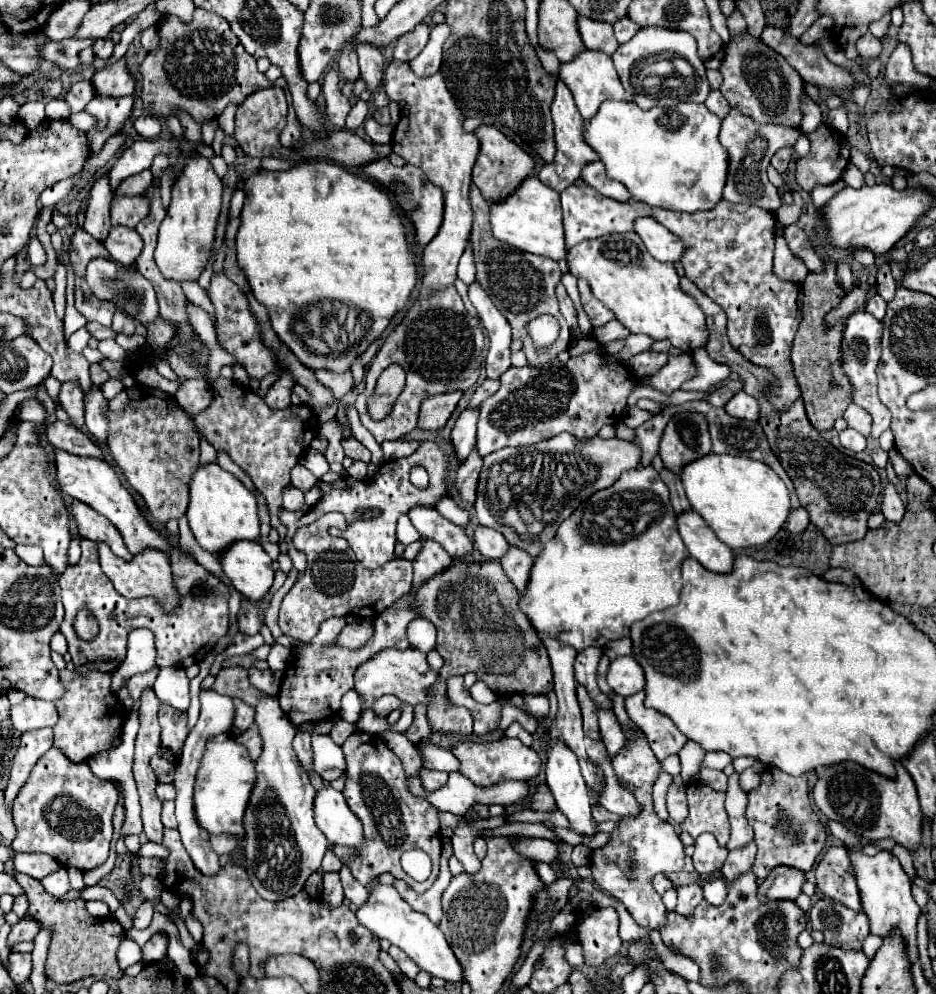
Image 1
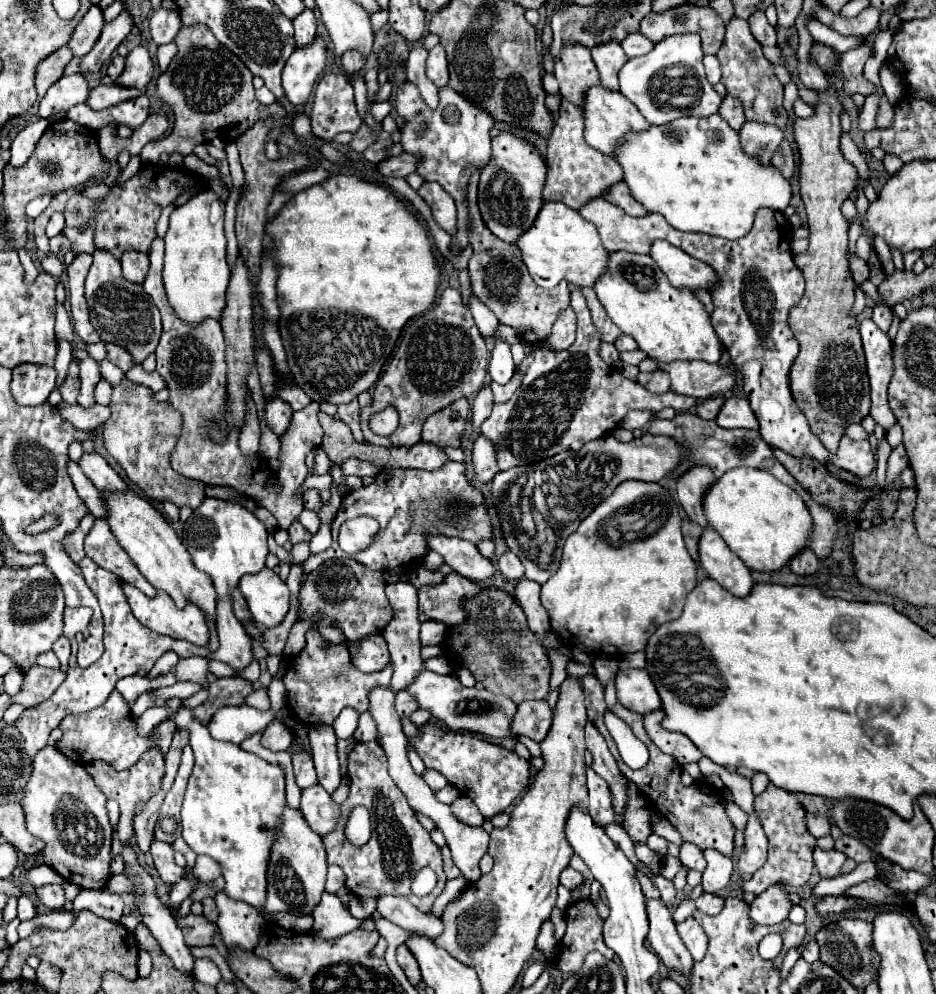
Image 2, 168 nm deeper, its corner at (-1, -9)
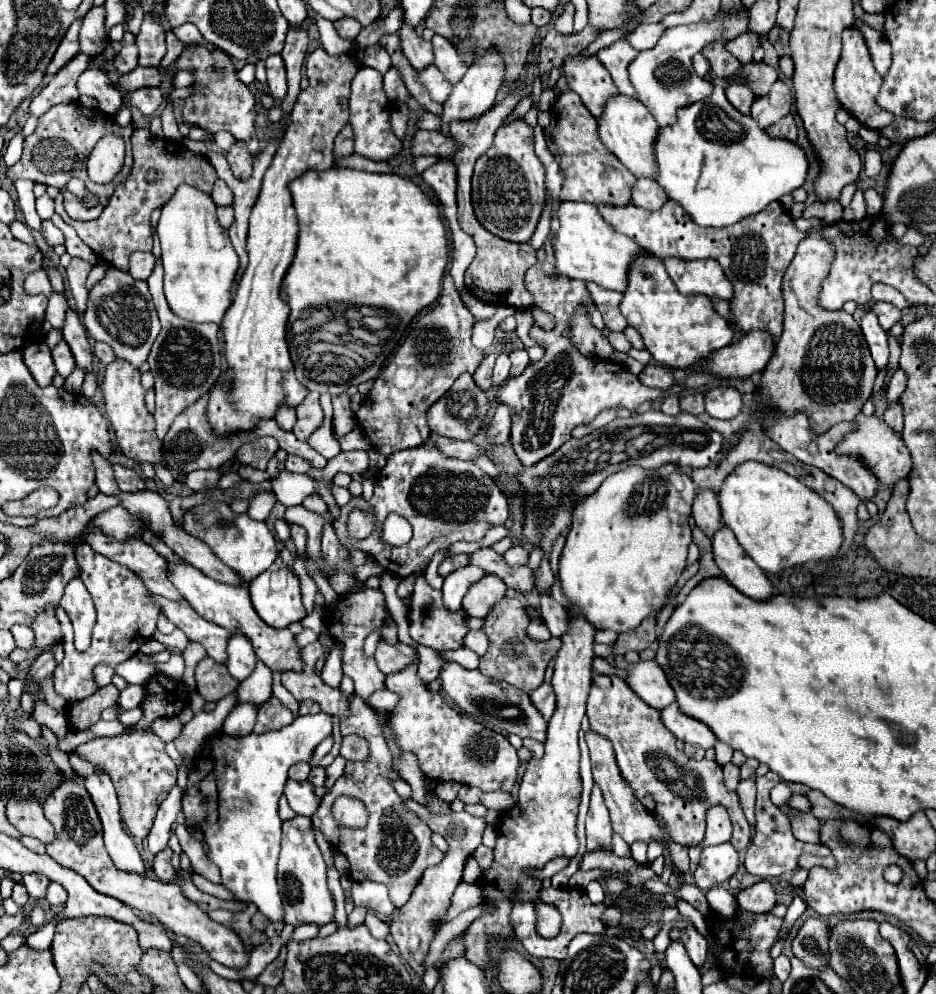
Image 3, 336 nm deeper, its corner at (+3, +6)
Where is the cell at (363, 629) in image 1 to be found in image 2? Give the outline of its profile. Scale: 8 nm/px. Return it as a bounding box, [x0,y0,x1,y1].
[350,634,390,672]

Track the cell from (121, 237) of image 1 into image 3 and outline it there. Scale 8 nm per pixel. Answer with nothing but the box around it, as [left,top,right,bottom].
[130,251,156,281]

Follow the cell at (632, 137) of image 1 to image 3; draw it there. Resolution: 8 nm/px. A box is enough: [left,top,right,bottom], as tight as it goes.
[654,85,808,227]

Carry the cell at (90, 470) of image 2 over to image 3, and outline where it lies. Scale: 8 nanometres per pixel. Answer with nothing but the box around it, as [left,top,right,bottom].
[114,465,146,493]

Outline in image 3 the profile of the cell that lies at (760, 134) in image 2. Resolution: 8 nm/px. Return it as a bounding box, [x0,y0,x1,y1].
[752,79,792,129]

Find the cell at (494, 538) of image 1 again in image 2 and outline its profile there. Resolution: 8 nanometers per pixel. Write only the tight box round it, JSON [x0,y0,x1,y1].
[496,552,524,580]

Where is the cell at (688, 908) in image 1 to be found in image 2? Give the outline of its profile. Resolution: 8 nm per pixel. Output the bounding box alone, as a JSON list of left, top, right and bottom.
[678,916,708,960]

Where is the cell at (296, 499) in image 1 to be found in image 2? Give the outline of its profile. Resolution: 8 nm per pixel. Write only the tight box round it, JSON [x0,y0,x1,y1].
[288,520,310,544]

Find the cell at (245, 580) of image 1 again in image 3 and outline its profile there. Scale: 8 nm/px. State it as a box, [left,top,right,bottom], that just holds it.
[248,567,306,629]

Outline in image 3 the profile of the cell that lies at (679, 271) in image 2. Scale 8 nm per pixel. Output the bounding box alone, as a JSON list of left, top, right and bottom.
[664,259,734,301]

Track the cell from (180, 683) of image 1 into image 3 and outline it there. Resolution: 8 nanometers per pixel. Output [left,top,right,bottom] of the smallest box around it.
[184,711,332,937]

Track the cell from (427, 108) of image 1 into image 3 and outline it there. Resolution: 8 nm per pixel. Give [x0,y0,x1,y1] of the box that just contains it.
[442,47,504,135]

